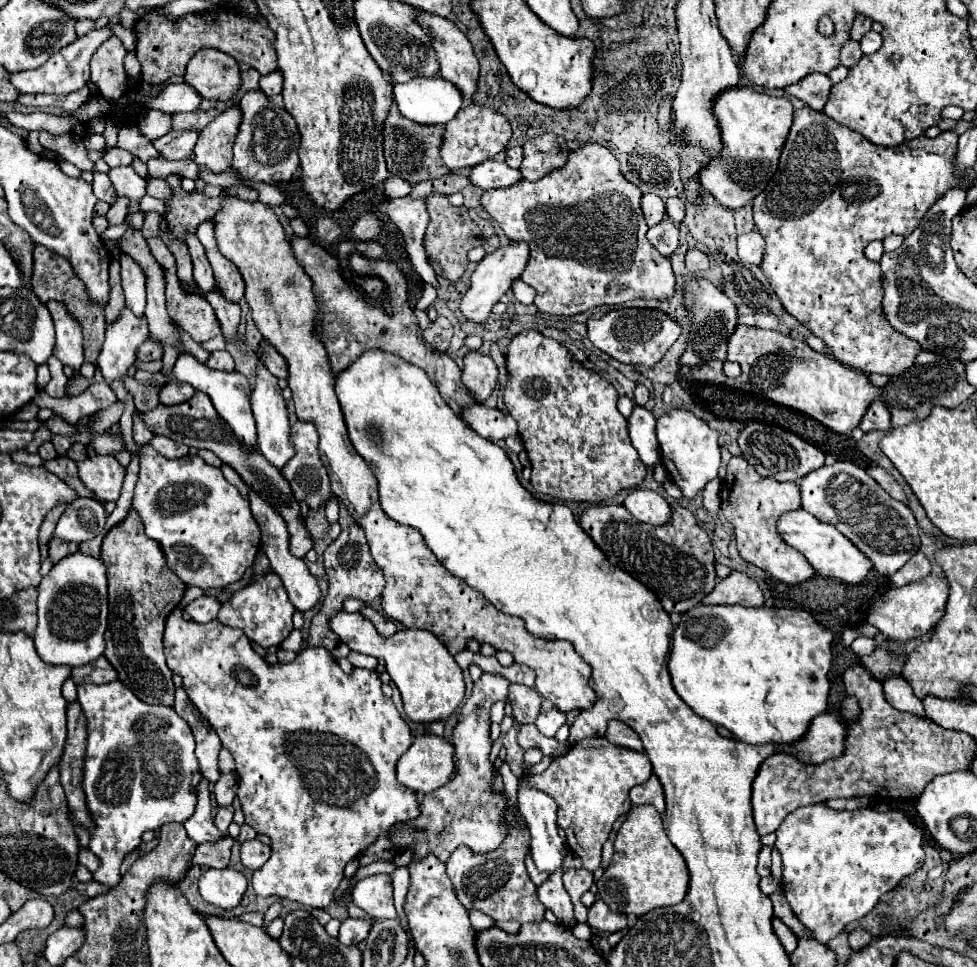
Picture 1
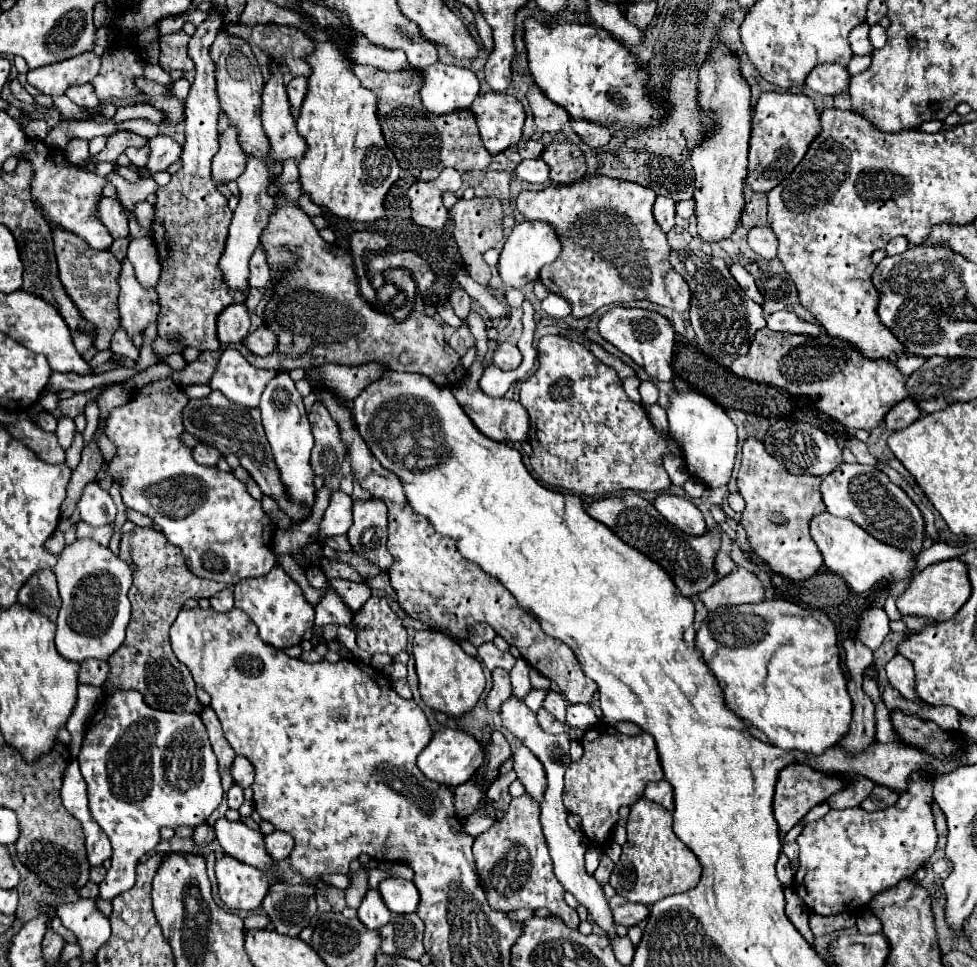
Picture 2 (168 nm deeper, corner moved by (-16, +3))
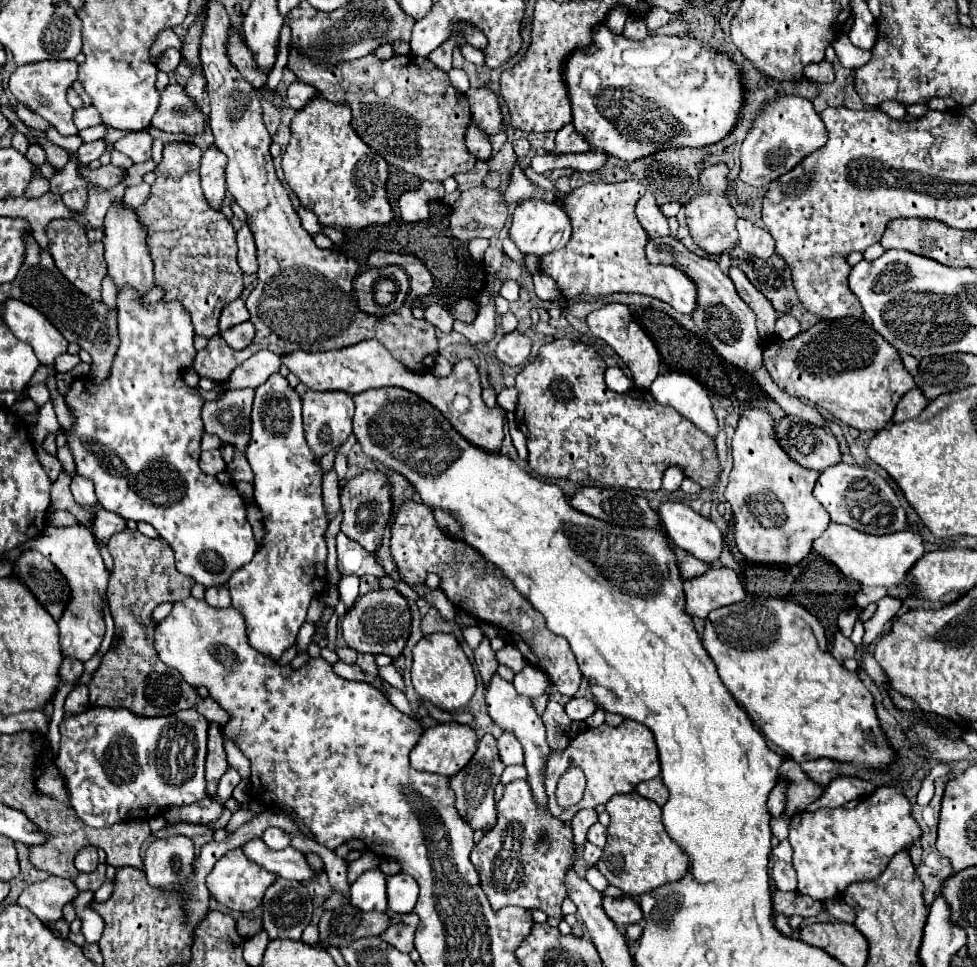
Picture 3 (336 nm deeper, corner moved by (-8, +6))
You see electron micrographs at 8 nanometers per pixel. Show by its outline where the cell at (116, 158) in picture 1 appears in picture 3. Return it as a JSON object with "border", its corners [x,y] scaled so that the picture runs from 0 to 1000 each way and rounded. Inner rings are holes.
{"border":[[[133,137],[127,143],[123,143],[117,153],[135,163],[137,168],[147,168],[154,163],[154,151],[156,151],[156,141],[151,137]]]}

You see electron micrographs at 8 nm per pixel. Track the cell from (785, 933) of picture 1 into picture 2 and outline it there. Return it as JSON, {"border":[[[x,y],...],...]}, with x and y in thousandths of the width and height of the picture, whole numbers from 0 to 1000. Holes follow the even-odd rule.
{"border":[[[805,919],[805,946],[811,952],[811,957],[819,963],[819,967],[831,977],[833,967],[827,959],[827,938],[819,932],[819,928],[815,926],[813,919]]]}

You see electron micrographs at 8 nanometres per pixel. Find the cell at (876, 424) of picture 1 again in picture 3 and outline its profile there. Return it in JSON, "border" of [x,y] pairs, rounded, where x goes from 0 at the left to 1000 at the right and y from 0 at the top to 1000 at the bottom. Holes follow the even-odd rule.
{"border":[[[938,399],[933,401],[929,407],[925,407],[925,412],[921,414],[921,418],[917,420],[917,428],[913,432],[913,436],[925,436],[925,434],[931,434],[936,430],[940,430],[946,422],[950,420],[950,414],[946,412],[944,403]]]}

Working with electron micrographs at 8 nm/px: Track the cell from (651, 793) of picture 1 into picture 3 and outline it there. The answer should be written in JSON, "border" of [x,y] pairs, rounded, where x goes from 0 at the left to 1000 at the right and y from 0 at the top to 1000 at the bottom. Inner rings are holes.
{"border":[[[671,802],[663,809],[657,809],[655,813],[651,813],[651,819],[663,827],[669,827],[673,834],[680,834],[684,827],[684,815],[680,813],[676,802]]]}

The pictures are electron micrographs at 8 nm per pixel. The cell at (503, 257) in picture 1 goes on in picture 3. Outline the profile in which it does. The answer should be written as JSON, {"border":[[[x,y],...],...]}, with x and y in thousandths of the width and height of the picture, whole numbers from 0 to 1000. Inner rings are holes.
{"border":[[[542,205],[542,207],[534,207],[534,211],[528,213],[528,217],[524,221],[524,234],[522,234],[520,242],[524,244],[524,248],[528,250],[528,254],[532,256],[534,263],[557,265],[557,263],[561,263],[565,259],[575,256],[583,248],[583,240],[585,240],[583,225],[575,217],[573,211]]]}

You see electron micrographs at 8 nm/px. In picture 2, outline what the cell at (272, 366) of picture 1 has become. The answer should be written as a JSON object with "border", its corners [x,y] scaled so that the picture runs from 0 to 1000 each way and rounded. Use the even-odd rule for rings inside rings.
{"border":[[[266,338],[264,342],[260,342],[258,346],[254,346],[250,351],[250,357],[260,365],[260,367],[274,367],[274,365],[280,365],[285,361],[285,353],[282,353],[282,346],[278,344],[278,340],[274,338]]]}

